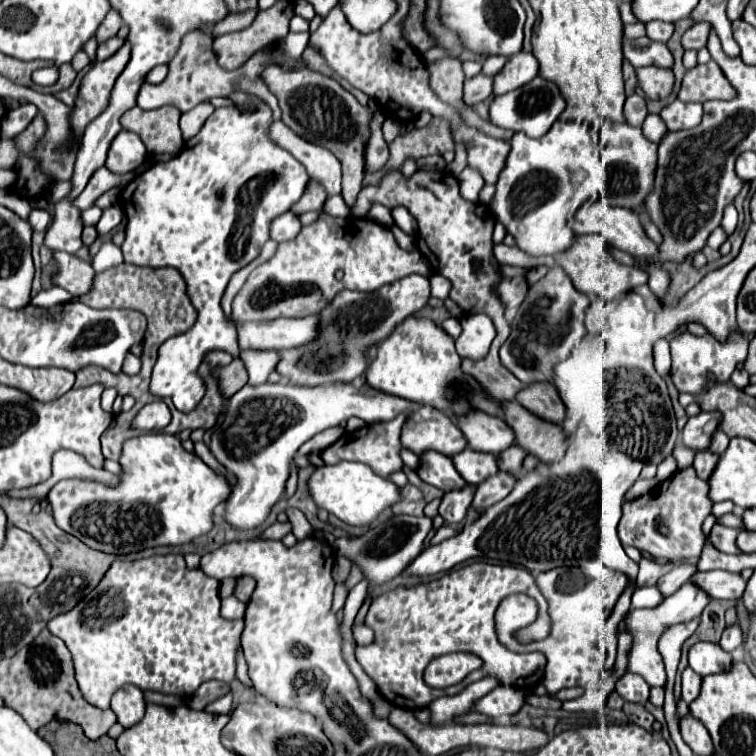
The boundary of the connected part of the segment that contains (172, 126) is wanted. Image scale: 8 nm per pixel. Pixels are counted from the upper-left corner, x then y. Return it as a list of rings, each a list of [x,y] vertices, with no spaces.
[[[134,106],[120,118],[120,124],[122,128],[136,132],[148,152],[174,154],[184,144],[178,128],[180,116],[182,112],[174,106],[162,106],[156,110],[142,110],[140,106]]]

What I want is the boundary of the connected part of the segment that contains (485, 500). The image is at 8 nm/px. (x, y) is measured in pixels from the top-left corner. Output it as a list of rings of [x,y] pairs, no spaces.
[[[496,472],[496,476],[490,476],[488,480],[484,480],[476,486],[472,506],[478,510],[484,510],[484,508],[504,500],[512,492],[514,484],[516,484],[516,476],[508,476],[508,472]]]

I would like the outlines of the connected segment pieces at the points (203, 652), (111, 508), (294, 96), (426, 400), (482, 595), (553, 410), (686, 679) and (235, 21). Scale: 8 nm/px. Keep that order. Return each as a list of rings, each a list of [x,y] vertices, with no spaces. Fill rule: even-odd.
[[[168,554],[168,556],[150,556],[150,558],[144,558],[144,560],[134,560],[134,562],[120,562],[120,560],[114,560],[108,568],[108,572],[104,574],[104,580],[100,580],[100,584],[88,592],[88,596],[84,596],[84,600],[80,600],[80,604],[76,604],[76,608],[60,614],[60,616],[54,616],[52,620],[48,620],[48,630],[62,638],[66,648],[70,650],[72,654],[72,660],[74,660],[74,672],[76,672],[76,682],[80,686],[80,692],[82,696],[94,704],[96,708],[110,708],[110,698],[112,694],[122,688],[124,684],[134,684],[138,686],[140,690],[156,690],[156,692],[162,692],[162,694],[176,694],[176,696],[192,696],[198,686],[206,680],[222,680],[222,682],[232,682],[234,676],[236,676],[236,662],[234,662],[234,656],[236,656],[236,648],[240,646],[240,632],[244,630],[244,622],[242,620],[226,620],[220,616],[220,598],[218,598],[218,586],[220,582],[216,578],[210,578],[206,576],[200,568],[196,570],[188,570],[186,568],[186,562],[184,562],[184,556],[182,554]]]
[[[164,432],[142,434],[126,440],[118,462],[122,466],[118,486],[92,480],[62,480],[48,492],[58,528],[100,552],[130,554],[154,546],[178,546],[192,542],[194,538],[210,532],[214,508],[230,496],[230,484],[222,474],[216,474],[194,452],[186,452],[176,436]]]
[[[268,68],[264,72],[264,82],[268,90],[278,98],[282,110],[282,122],[296,132],[300,138],[328,148],[342,164],[342,198],[348,206],[356,202],[362,190],[364,176],[364,146],[370,136],[368,124],[372,120],[372,110],[360,106],[358,100],[344,90],[334,78],[312,72],[308,68],[298,72],[288,72],[282,68]]]
[[[408,316],[408,320],[402,320],[400,326],[378,344],[376,356],[366,370],[366,382],[380,392],[396,394],[418,404],[430,404],[438,410],[450,412],[452,416],[466,414],[472,408],[498,414],[498,404],[486,396],[472,376],[462,374],[460,362],[454,338],[450,338],[430,318]]]
[[[474,562],[458,570],[450,570],[438,580],[430,580],[418,586],[398,586],[370,604],[370,628],[374,630],[374,642],[356,648],[356,660],[364,672],[376,682],[380,694],[394,706],[404,706],[408,710],[426,708],[432,700],[448,694],[462,692],[468,684],[492,676],[500,684],[532,690],[538,686],[544,674],[546,658],[540,652],[516,654],[502,646],[494,630],[494,612],[502,598],[524,592],[536,600],[538,617],[530,626],[516,632],[522,642],[544,640],[550,632],[548,602],[540,594],[532,574],[520,566],[492,566],[485,562]],[[450,652],[470,652],[476,654],[484,666],[470,672],[464,682],[448,688],[428,688],[422,672],[430,660],[450,654]]]
[[[544,382],[544,384],[530,384],[526,388],[522,388],[520,394],[516,394],[516,400],[528,408],[530,412],[534,412],[536,416],[560,424],[566,416],[566,408],[564,402],[558,396],[558,390],[554,384]],[[552,392],[556,396],[552,396]]]
[[[686,668],[682,672],[682,700],[690,704],[700,694],[700,684],[702,684],[702,678],[692,668]]]
[[[248,10],[248,12],[242,12],[242,14],[232,14],[232,16],[226,16],[218,26],[214,26],[212,30],[212,36],[220,36],[220,34],[226,34],[226,32],[236,32],[240,28],[246,28],[252,24],[254,16],[256,16],[258,10]]]

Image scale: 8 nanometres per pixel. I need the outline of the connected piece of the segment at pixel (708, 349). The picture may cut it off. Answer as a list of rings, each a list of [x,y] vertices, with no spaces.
[[[682,332],[670,340],[672,350],[672,368],[670,376],[678,392],[690,392],[696,394],[706,386],[706,374],[712,372],[718,382],[728,382],[730,374],[736,370],[740,362],[746,360],[748,354],[748,340],[740,334],[732,334],[728,342],[718,342],[714,336],[692,336],[690,332]]]

